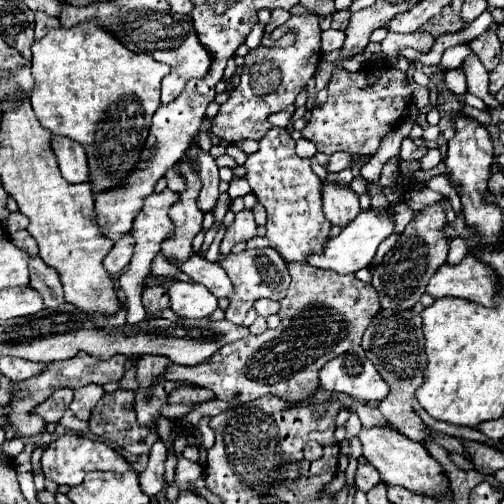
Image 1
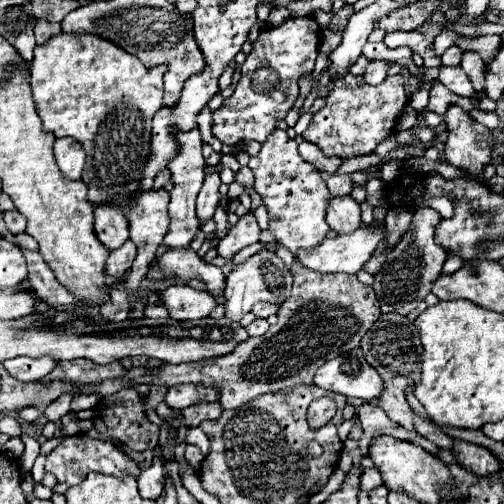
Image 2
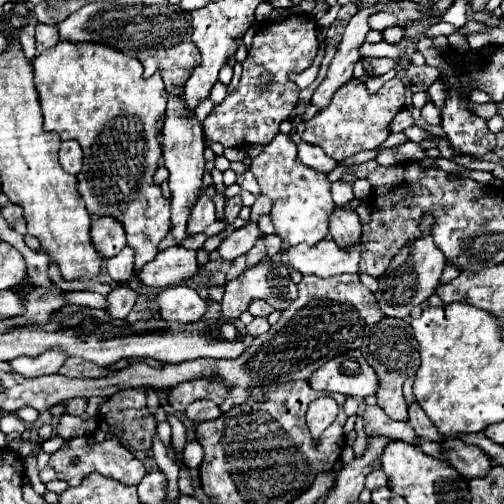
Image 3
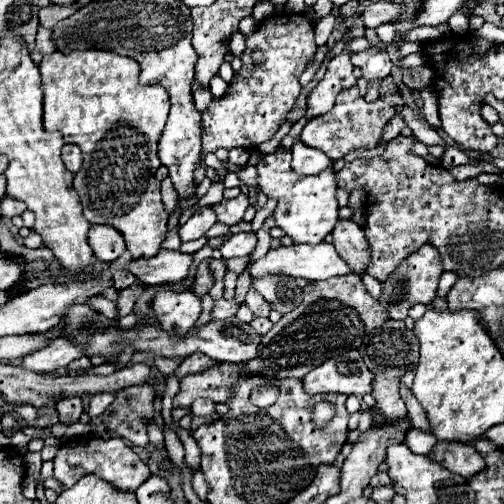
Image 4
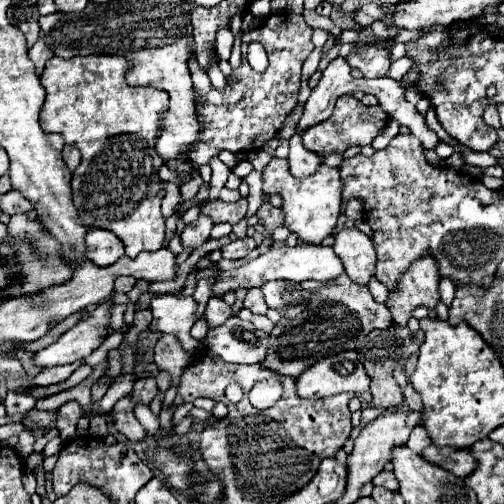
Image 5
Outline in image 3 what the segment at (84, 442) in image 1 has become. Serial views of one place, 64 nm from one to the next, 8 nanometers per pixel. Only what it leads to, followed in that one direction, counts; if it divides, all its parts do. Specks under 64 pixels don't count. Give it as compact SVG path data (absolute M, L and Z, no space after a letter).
M92 436L72 438L72 440L64 442L64 446L50 456L48 464L56 470L58 480L68 482L70 486L80 484L82 478L86 474L90 474L90 472L100 472L102 476L120 480L124 484L138 484L144 478L144 474L146 474L142 462L136 460L116 438L108 438L108 440L100 440L100 442L94 440Z

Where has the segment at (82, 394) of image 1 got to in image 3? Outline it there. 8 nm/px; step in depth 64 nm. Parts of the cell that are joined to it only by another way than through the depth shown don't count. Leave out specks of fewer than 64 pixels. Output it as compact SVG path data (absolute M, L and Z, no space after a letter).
M72 398L66 402L66 412L72 416L80 416L82 412L86 412L86 408L88 408L88 400L84 398Z

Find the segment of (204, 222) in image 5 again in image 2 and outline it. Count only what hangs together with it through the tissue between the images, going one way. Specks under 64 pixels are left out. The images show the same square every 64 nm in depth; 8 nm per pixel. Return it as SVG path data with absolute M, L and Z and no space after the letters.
M206 166L206 178L204 178L204 186L198 194L196 200L196 214L200 216L200 220L208 220L214 216L216 208L218 208L218 200L220 200L220 176L216 172L216 166Z

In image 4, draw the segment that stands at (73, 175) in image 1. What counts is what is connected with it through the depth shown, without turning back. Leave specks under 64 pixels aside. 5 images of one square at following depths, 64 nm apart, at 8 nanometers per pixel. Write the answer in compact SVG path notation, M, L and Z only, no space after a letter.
M64 144L64 148L62 148L62 162L72 174L76 174L80 170L80 164L82 164L80 148L76 144Z

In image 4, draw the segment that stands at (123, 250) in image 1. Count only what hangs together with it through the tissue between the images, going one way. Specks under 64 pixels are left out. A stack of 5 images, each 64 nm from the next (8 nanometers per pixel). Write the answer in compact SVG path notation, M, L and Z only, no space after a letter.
M126 250L126 252L124 252L120 258L118 258L118 260L110 262L112 282L114 282L114 288L116 288L116 290L128 288L128 286L132 286L132 284L136 282L134 274L126 270L126 264L130 264L130 262L132 262L132 256L130 256L130 252L128 252L128 250Z

